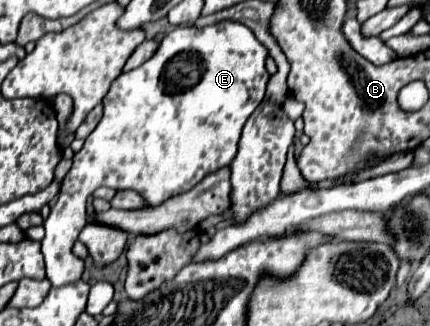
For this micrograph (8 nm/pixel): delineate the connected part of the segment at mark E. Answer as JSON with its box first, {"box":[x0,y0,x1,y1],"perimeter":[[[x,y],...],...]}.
{"box":[41,22,269,286],"perimeter":[[[219,22],[207,28],[179,26],[165,36],[151,60],[127,74],[121,74],[111,84],[111,90],[103,98],[103,118],[87,136],[87,146],[83,144],[83,148],[73,156],[73,166],[61,184],[59,198],[45,220],[41,252],[45,256],[47,280],[51,286],[65,286],[67,282],[77,282],[83,276],[85,264],[81,258],[71,254],[71,248],[81,228],[87,224],[85,200],[99,186],[115,190],[131,188],[139,192],[147,204],[157,206],[175,194],[191,190],[203,180],[203,176],[231,164],[237,154],[241,128],[265,96],[269,80],[265,58],[267,48],[247,26],[241,26],[241,22]]]}

